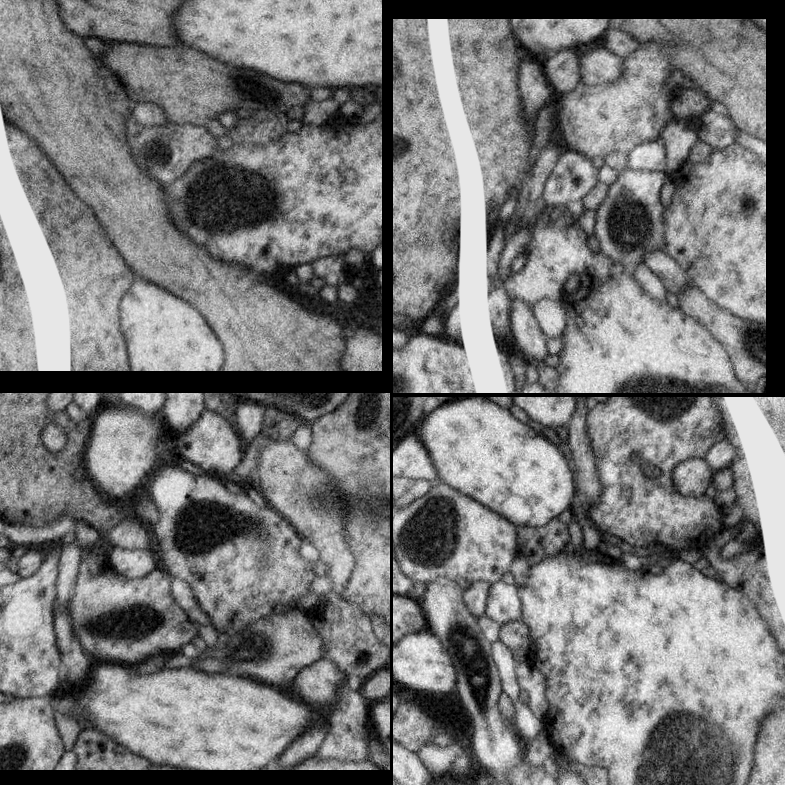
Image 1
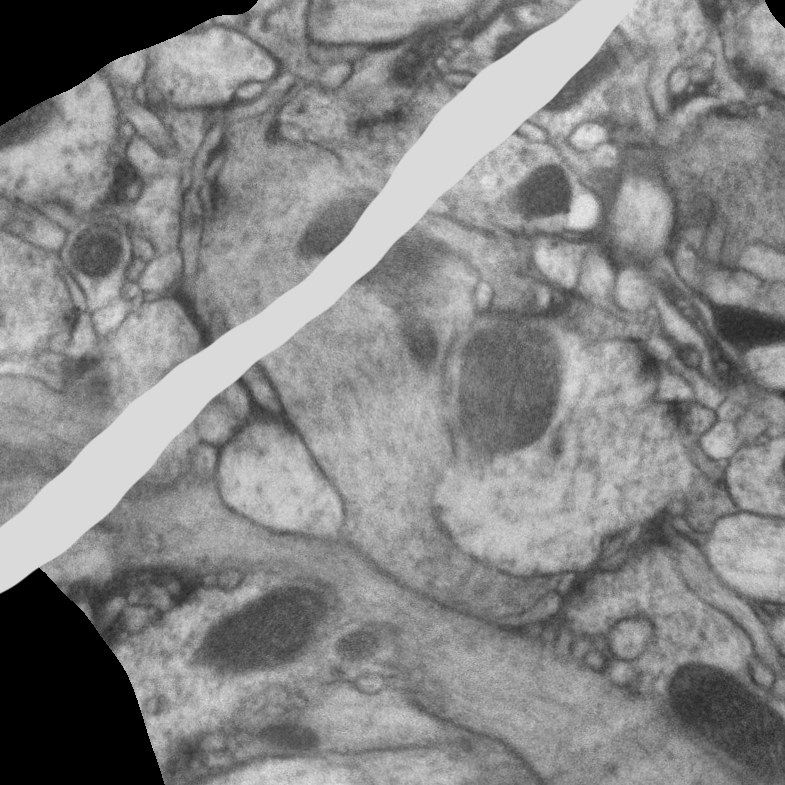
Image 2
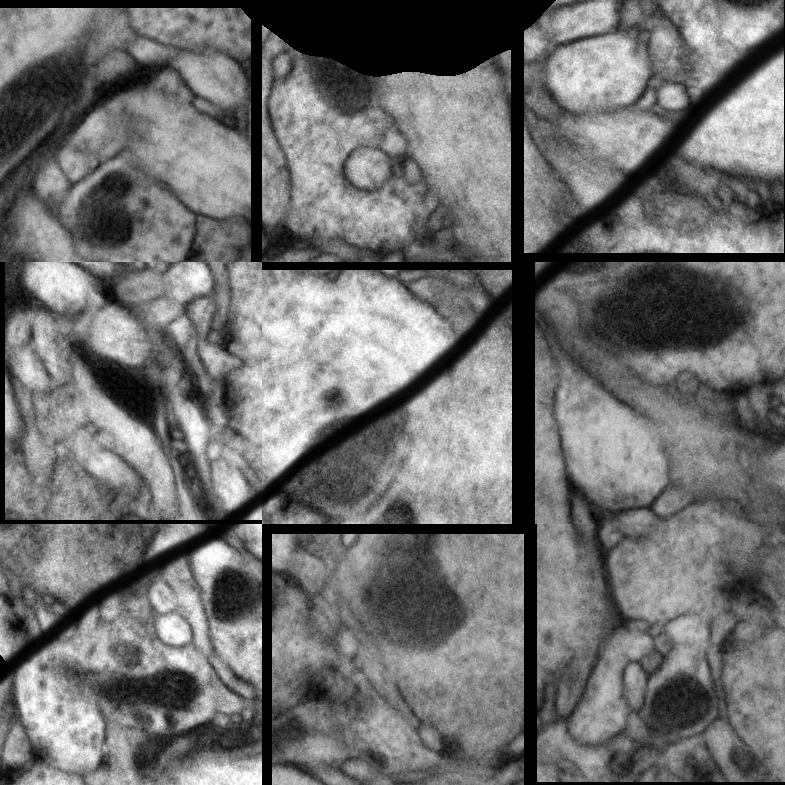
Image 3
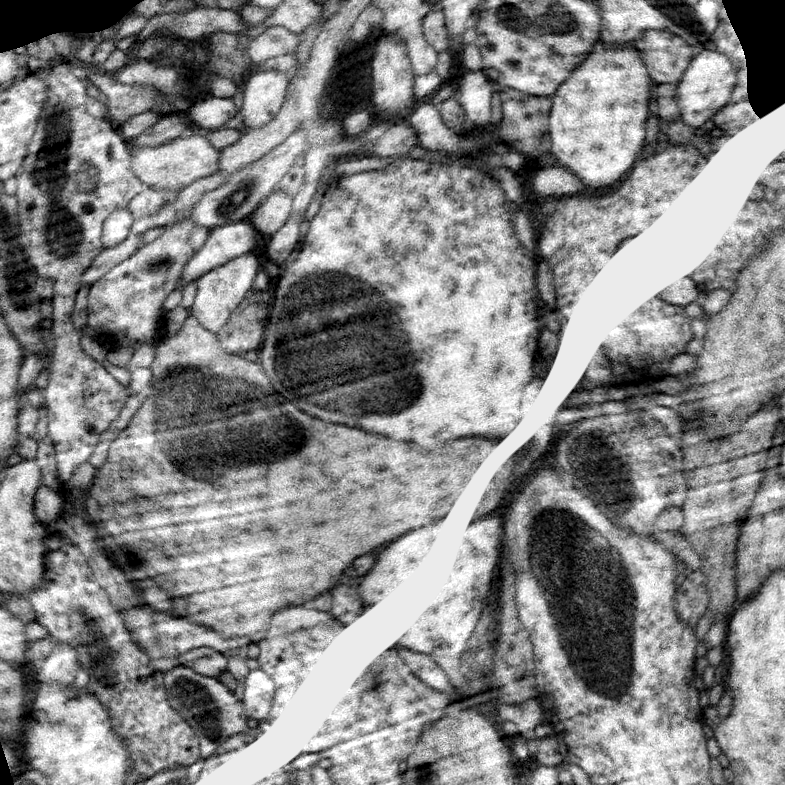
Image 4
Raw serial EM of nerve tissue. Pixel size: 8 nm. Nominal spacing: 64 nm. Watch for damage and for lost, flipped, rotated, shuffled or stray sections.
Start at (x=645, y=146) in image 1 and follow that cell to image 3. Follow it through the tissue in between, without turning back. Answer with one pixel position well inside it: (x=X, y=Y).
(x=689, y=630)

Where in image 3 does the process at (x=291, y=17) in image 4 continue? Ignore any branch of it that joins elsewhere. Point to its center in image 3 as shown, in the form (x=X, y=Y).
(x=67, y=411)

